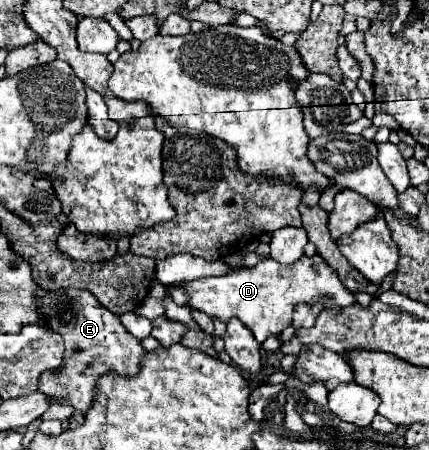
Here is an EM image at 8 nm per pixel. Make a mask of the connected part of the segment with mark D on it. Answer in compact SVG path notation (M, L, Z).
M302 255L292 265L280 265L274 259L262 259L250 269L230 271L228 275L220 275L220 277L202 277L202 279L196 279L196 281L188 281L188 283L170 287L168 295L178 305L188 305L190 309L204 311L206 315L216 317L222 323L228 323L232 317L240 319L252 331L252 335L256 337L258 343L264 343L270 335L280 335L282 329L292 323L292 311L298 303L312 303L314 305L314 303L320 301L324 307L348 307L348 305L356 303L354 295L342 285L338 275L324 263L324 259L320 259L320 255L314 255L314 257L304 257Z

